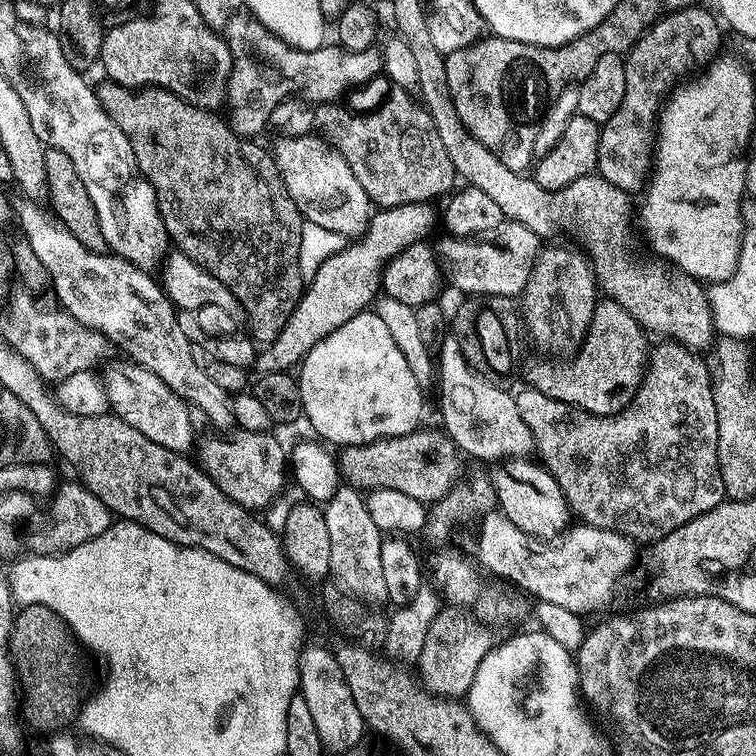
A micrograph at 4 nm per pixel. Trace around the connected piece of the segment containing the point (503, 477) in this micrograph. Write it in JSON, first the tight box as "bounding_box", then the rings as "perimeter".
{"bounding_box":[492,458,574,542],"perimeter":[[[516,458],[507,466],[493,467],[496,469],[492,472],[492,486],[500,502],[499,511],[505,518],[518,530],[528,532],[540,541],[552,542],[569,531],[574,513],[568,506],[566,494],[562,494],[562,486],[558,486],[547,467],[543,463],[531,464],[530,461],[528,458]]]}

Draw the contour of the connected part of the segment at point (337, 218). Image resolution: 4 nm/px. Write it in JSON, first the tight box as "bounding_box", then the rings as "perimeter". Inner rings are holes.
{"bounding_box":[274,134,370,238],"perimeter":[[[316,134],[291,136],[274,148],[274,155],[282,182],[305,220],[326,226],[326,230],[342,232],[348,238],[363,233],[370,219],[370,201],[366,190],[362,190],[354,172],[335,148]]]}

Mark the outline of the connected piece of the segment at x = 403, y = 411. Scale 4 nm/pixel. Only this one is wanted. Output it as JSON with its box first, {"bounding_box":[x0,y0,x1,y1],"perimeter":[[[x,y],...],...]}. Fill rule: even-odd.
{"bounding_box":[298,310,425,445],"perimeter":[[[375,310],[359,312],[346,322],[346,326],[338,326],[334,334],[322,338],[322,342],[305,354],[298,368],[298,379],[304,407],[303,419],[309,420],[313,430],[321,437],[316,436],[329,445],[370,444],[390,436],[406,435],[421,427],[425,389],[418,378],[414,378],[406,358],[402,358],[402,350],[398,350],[390,330],[386,330]]]}

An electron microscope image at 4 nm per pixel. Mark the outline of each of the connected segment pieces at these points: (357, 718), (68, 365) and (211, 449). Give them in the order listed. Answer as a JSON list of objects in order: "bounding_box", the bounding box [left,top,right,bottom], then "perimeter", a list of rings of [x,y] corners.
[{"bounding_box":[300,646,366,753],"perimeter":[[[318,646],[307,647],[301,652],[300,658],[300,695],[306,698],[306,706],[314,717],[314,724],[318,729],[318,736],[327,753],[349,753],[353,748],[361,745],[361,738],[366,733],[366,725],[362,714],[355,705],[350,686],[346,684],[342,666],[333,651],[329,652]]]},{"bounding_box":[6,295,110,382],"perimeter":[[[17,295],[16,306],[12,312],[16,317],[8,328],[6,340],[14,352],[17,352],[45,382],[59,382],[70,378],[70,374],[87,372],[95,369],[96,362],[110,348],[101,332],[87,328],[84,321],[76,320],[63,310],[39,312],[26,297]]]},{"bounding_box":[198,432,286,510],"perimeter":[[[244,432],[241,440],[231,444],[220,434],[212,434],[200,444],[198,463],[210,479],[234,502],[243,508],[260,510],[284,488],[284,466],[286,470],[286,448],[275,440],[272,432]]]}]

